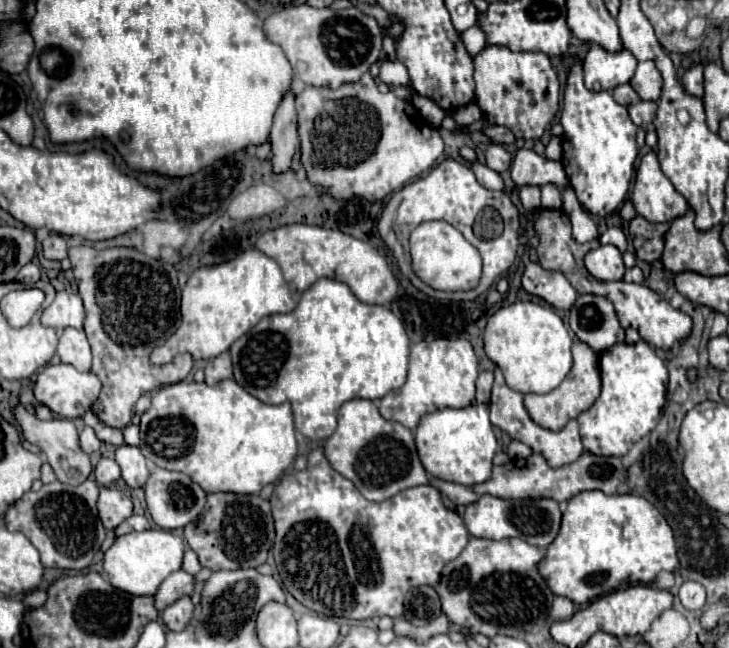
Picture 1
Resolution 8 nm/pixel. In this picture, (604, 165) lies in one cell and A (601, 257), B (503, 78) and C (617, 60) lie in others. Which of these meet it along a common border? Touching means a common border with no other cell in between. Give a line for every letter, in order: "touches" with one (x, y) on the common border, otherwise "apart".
A: apart
B: touches (560, 105)
C: touches (584, 82)

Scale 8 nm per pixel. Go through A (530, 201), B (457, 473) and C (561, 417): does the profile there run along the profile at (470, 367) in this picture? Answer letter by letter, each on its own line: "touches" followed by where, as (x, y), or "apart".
A: apart
B: touches (443, 409)
C: apart

